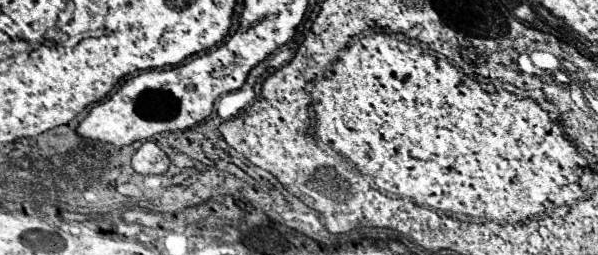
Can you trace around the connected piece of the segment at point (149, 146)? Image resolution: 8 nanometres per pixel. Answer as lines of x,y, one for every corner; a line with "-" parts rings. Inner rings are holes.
145,141
133,155
131,167
141,175
161,175
169,169
169,157
153,141

